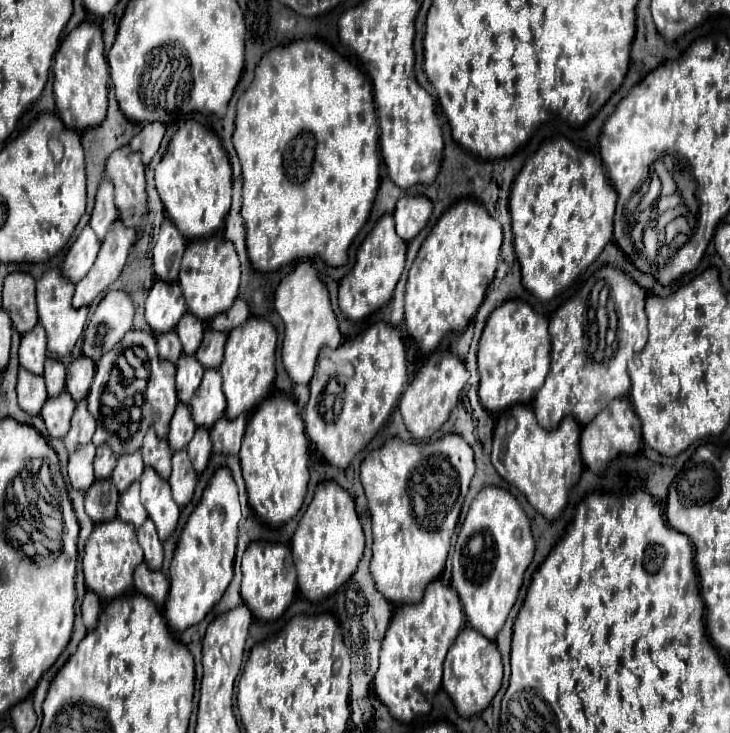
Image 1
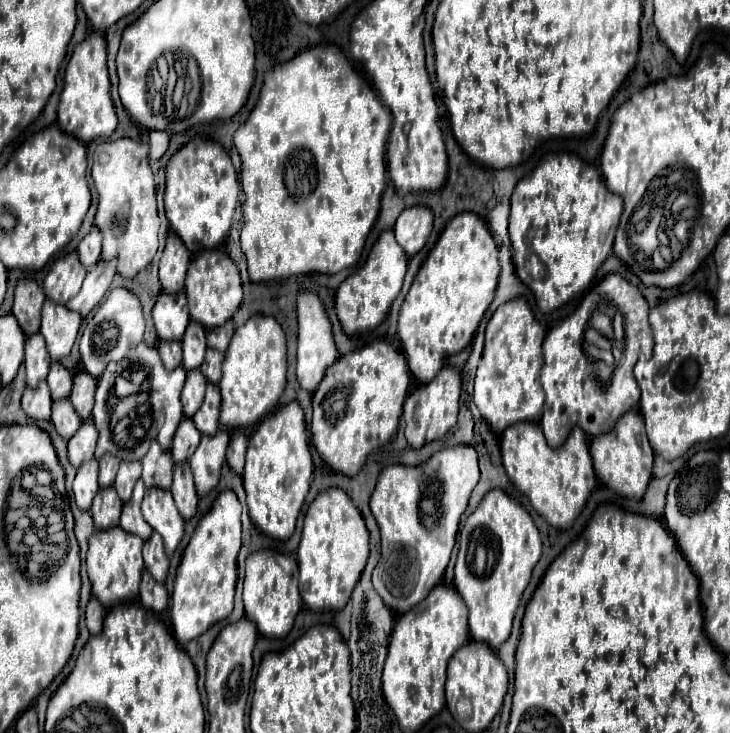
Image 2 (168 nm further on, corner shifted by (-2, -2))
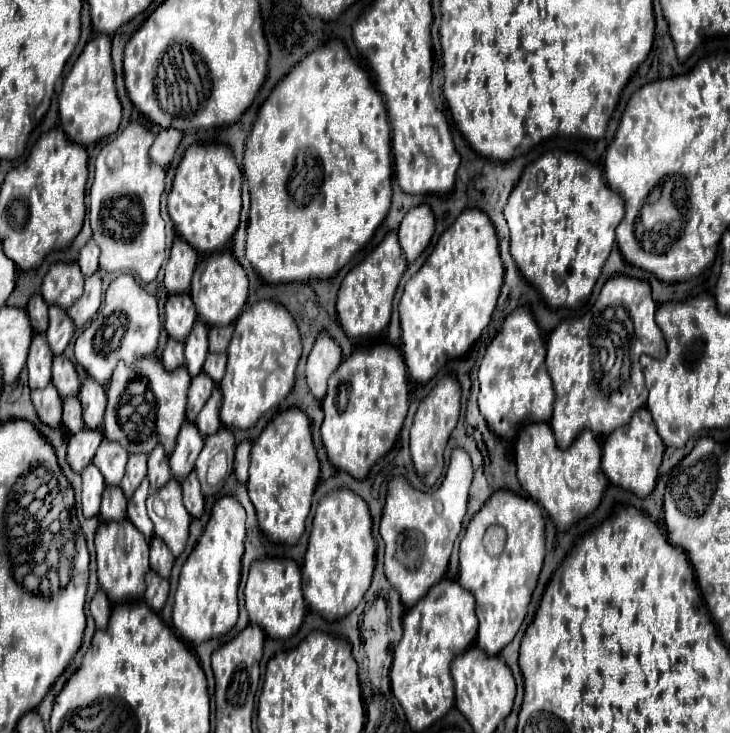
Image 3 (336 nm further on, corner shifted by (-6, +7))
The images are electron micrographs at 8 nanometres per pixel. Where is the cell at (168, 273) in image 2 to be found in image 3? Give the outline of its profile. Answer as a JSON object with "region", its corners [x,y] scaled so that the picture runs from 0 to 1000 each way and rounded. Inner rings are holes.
{"region":[[[241,322],[233,338],[233,352],[227,360],[227,379],[225,379],[225,390],[233,401],[247,401],[247,398],[260,396],[260,379],[268,366],[268,355],[271,355],[271,344],[263,341],[258,330]]]}

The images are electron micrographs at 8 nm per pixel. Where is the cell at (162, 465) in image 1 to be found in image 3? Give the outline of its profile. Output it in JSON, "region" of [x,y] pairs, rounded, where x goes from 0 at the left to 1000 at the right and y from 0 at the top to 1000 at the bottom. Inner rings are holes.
{"region":[[[216,606],[205,625],[203,625],[203,655],[205,655],[205,666],[216,668],[219,663],[225,663],[233,652],[233,636],[230,636],[230,619],[225,617],[225,611]]]}

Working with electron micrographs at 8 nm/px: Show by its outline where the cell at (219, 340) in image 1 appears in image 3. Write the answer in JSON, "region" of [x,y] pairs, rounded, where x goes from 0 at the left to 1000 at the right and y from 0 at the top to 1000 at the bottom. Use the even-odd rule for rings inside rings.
{"region":[[[285,483],[282,494],[279,494],[279,508],[299,524],[307,513],[310,505],[310,483]]]}

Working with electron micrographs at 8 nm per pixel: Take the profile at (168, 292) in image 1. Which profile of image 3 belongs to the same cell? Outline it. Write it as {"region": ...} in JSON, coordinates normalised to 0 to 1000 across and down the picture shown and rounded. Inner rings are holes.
{"region":[[[260,401],[230,404],[230,412],[225,417],[225,447],[233,461],[252,467],[263,450],[266,437],[268,437],[268,420],[263,415]]]}

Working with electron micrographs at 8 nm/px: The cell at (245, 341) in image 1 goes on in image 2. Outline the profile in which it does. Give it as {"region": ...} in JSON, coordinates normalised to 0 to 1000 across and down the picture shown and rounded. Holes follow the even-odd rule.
{"region":[[[345,430],[321,452],[299,528],[304,539],[301,580],[312,585],[351,583],[373,563],[392,528],[392,457],[375,432]]]}

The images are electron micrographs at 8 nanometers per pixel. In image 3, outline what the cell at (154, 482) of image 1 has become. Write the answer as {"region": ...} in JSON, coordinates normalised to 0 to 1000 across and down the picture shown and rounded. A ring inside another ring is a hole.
{"region":[[[233,652],[219,668],[211,668],[200,682],[200,693],[211,712],[211,729],[225,734],[238,759],[247,759],[258,737],[258,718],[263,707],[249,688],[244,655]]]}

